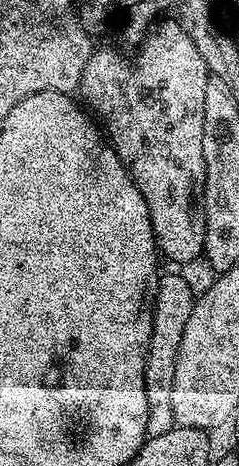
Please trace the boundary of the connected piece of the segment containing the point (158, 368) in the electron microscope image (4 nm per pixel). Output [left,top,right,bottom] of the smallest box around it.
[144,272,196,437]

